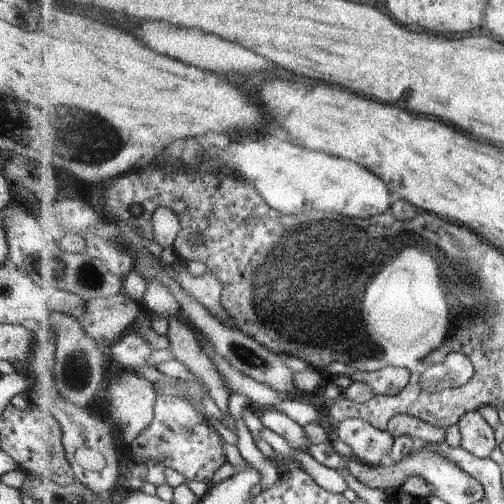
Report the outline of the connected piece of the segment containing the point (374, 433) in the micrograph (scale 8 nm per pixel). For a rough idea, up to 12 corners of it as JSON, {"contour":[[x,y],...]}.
{"contour":[[360,418],[341,421],[334,434],[357,460],[385,463],[388,431]]}

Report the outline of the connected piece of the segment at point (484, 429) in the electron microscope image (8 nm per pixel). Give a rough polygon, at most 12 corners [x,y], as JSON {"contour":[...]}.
{"contour":[[477,410],[458,425],[463,448],[489,458],[498,447],[495,427]]}

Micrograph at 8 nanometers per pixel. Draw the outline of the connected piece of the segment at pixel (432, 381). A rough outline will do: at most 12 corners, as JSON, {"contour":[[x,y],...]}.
{"contour":[[465,353],[420,376],[429,391],[465,386],[476,373]]}

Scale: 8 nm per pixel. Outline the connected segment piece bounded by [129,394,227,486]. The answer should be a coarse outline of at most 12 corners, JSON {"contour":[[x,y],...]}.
{"contour":[[155,394],[155,418],[129,444],[209,480],[227,460],[213,422],[185,397]]}

